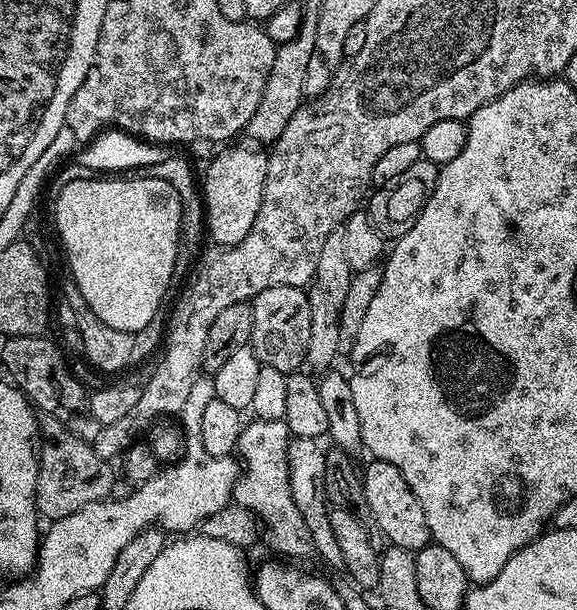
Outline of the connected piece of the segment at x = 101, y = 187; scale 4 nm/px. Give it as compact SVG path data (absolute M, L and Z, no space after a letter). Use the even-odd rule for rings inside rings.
M85 176L89 178L75 178L72 182L67 182L59 190L59 195L55 198L55 226L59 229L59 238L63 241L63 250L67 253L67 266L71 269L70 281L77 284L81 296L85 296L85 304L97 316L97 320L105 320L109 328L117 328L121 332L137 333L149 320L153 320L155 314L160 313L159 305L163 302L163 297L167 294L167 289L173 286L171 277L173 276L174 261L177 259L178 230L181 224L182 204L180 196L173 186L161 179L137 179L123 180L120 176Z

